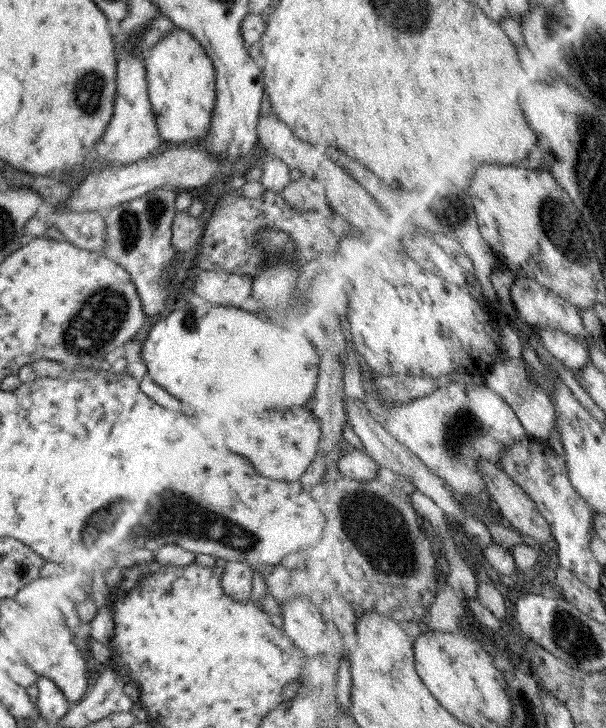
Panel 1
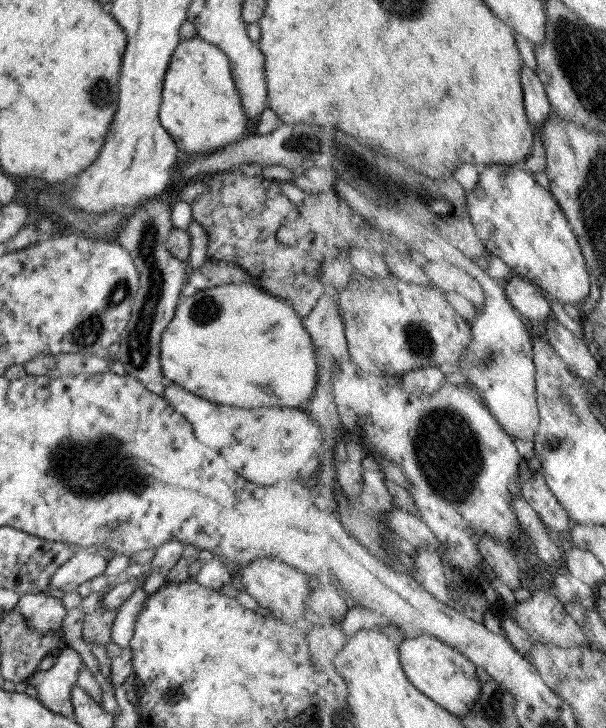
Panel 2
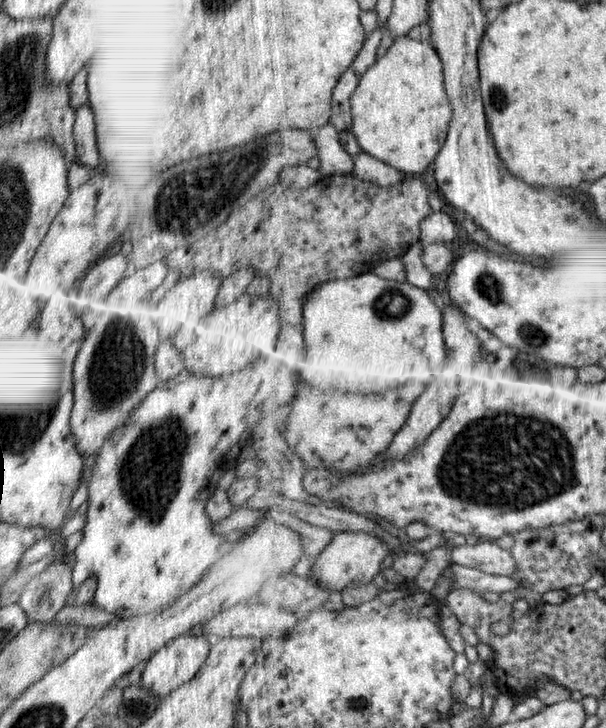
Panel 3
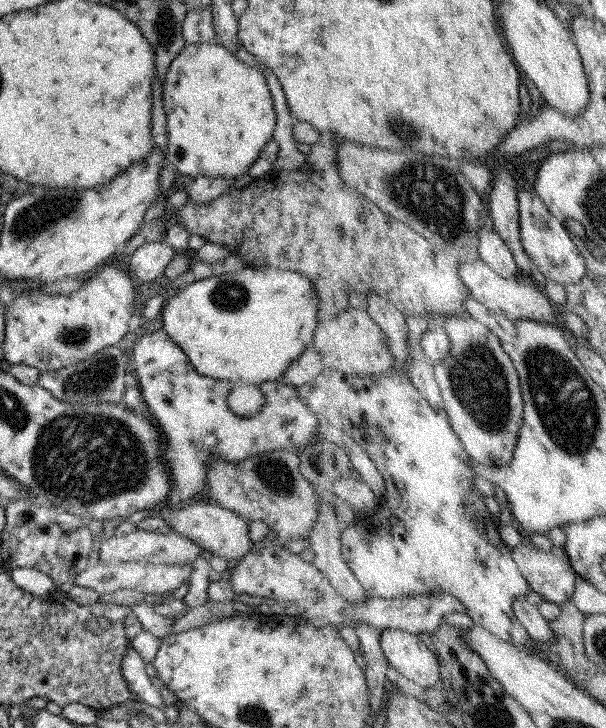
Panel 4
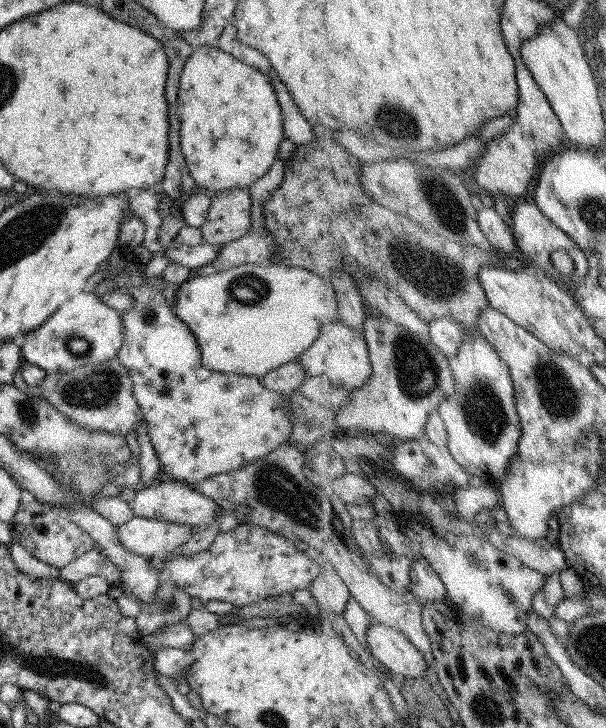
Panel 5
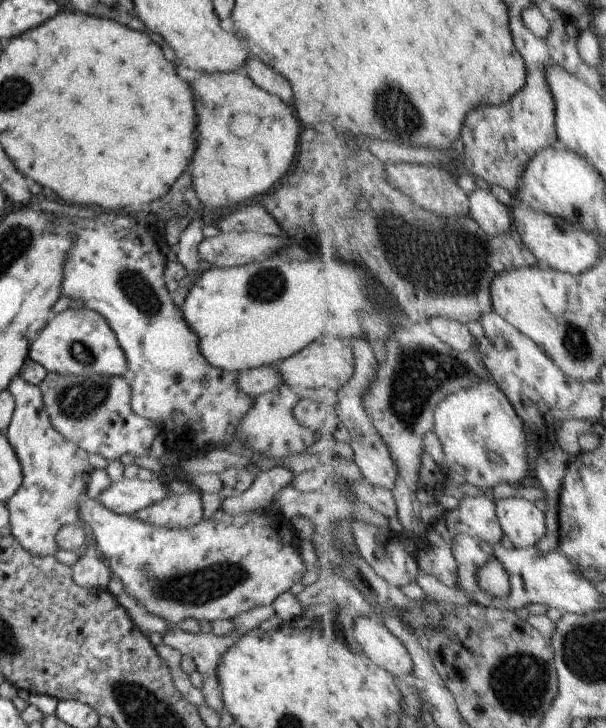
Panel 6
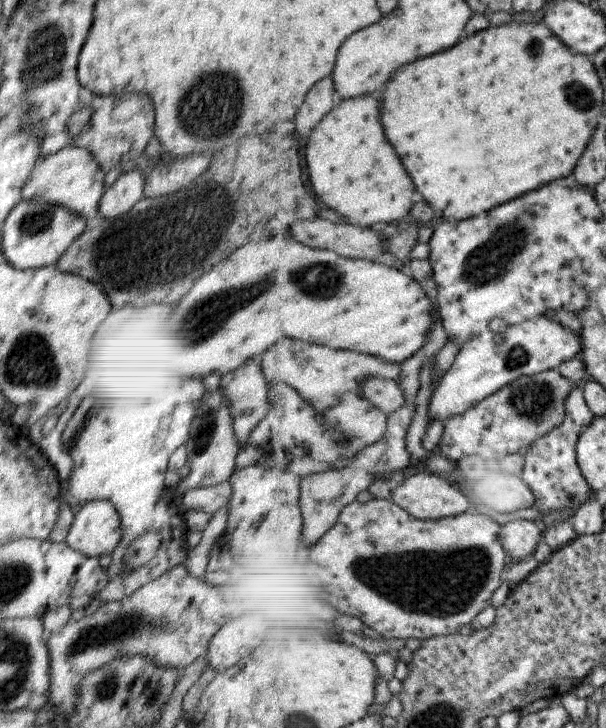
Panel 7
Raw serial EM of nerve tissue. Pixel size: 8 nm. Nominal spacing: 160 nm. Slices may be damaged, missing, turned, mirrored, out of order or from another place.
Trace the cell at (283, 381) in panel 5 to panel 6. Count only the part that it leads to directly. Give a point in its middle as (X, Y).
(253, 383)

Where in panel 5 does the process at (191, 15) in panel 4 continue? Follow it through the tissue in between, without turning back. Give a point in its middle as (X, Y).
(218, 7)

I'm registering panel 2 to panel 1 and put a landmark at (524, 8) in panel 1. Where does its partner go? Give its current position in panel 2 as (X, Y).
(528, 3)

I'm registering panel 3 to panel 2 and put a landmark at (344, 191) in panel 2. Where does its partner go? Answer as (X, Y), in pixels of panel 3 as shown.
(267, 192)

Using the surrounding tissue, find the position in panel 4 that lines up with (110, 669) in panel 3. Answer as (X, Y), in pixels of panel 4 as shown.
(489, 670)

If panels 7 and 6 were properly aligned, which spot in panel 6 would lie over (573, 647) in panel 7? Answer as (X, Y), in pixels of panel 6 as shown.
(32, 647)

